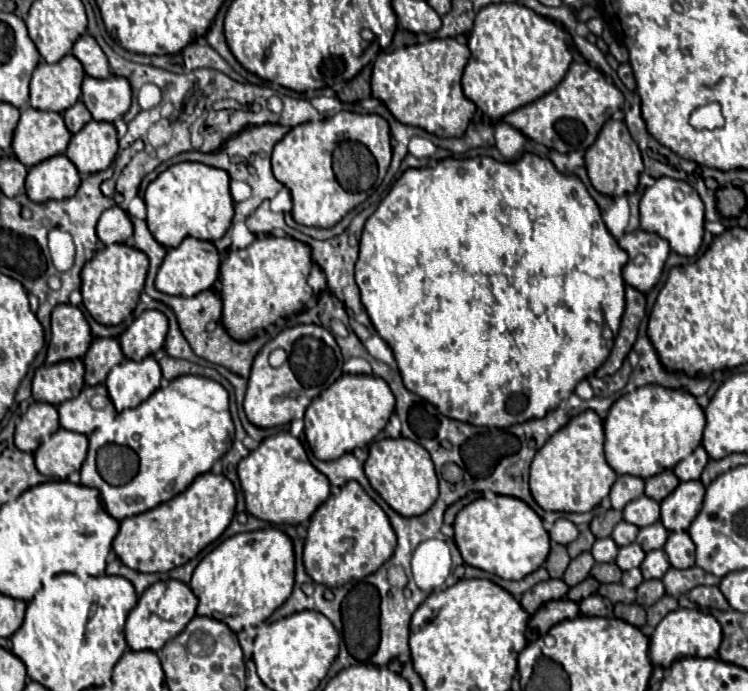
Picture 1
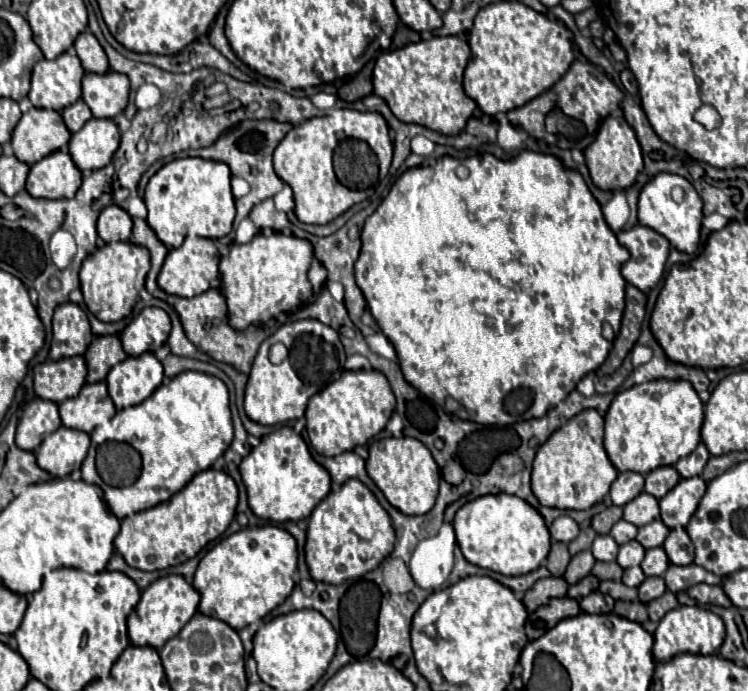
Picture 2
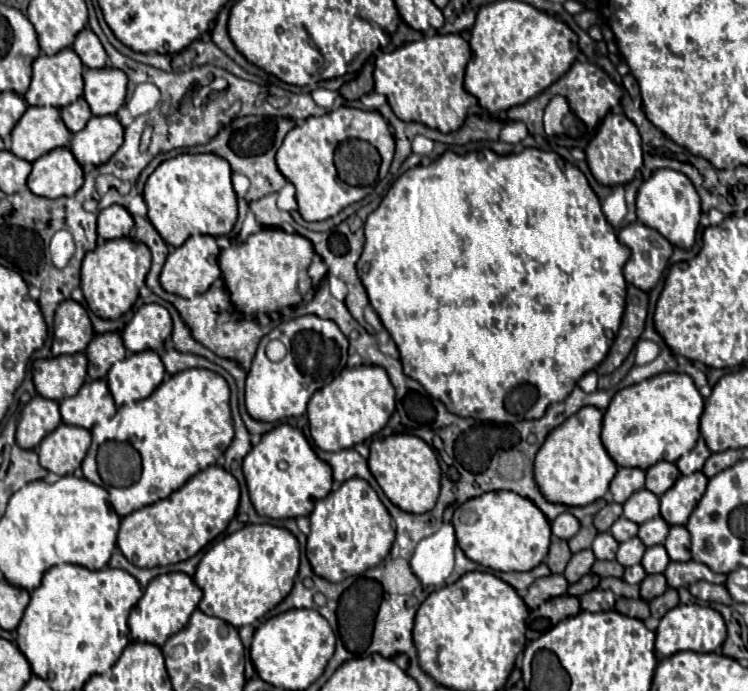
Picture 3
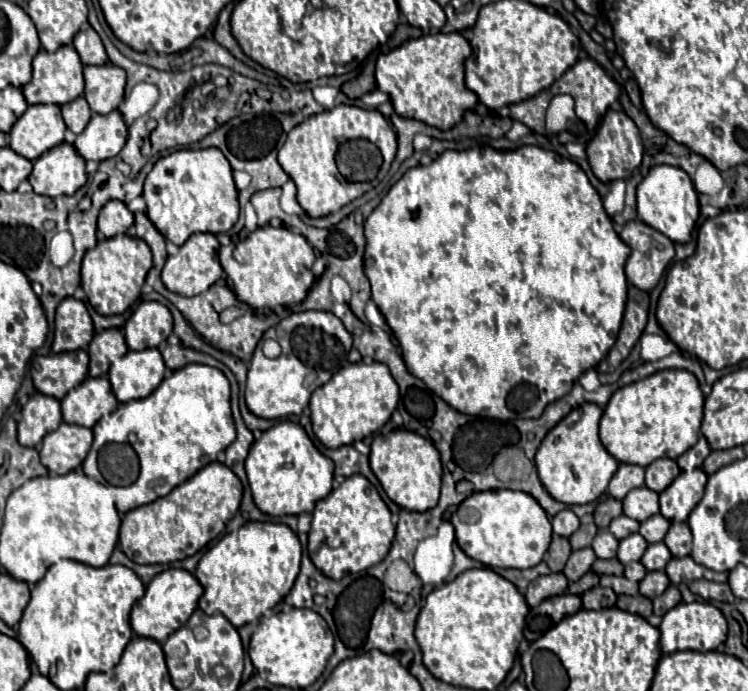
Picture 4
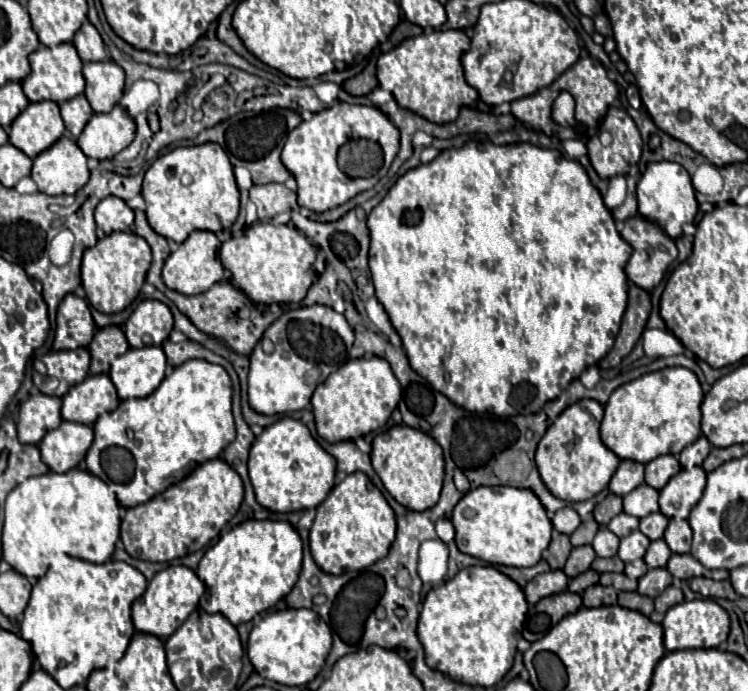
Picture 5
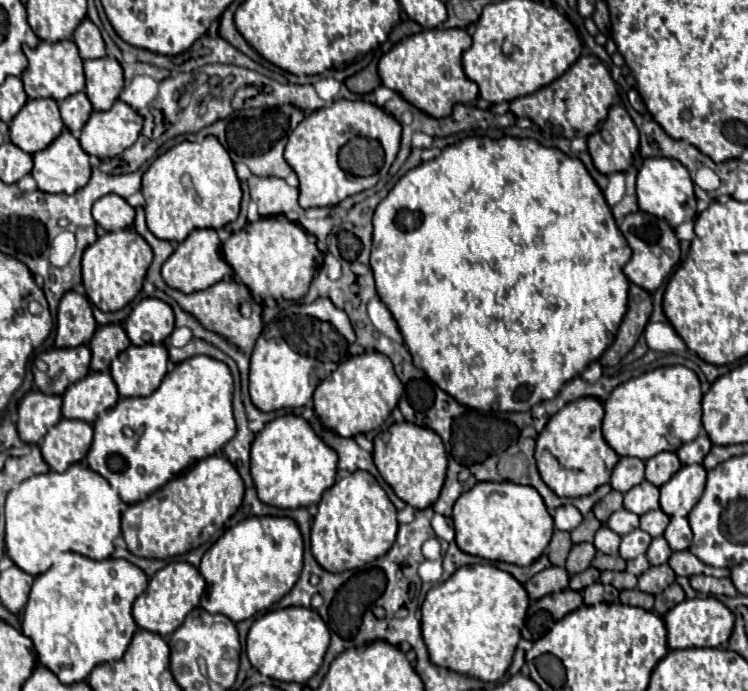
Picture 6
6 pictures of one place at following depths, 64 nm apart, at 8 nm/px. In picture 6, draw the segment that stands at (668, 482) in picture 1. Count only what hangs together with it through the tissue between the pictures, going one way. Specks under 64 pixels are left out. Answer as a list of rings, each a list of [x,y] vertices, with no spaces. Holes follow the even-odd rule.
[[[660,452],[654,458],[646,460],[646,480],[660,488],[680,470],[680,466],[682,464],[674,452]]]

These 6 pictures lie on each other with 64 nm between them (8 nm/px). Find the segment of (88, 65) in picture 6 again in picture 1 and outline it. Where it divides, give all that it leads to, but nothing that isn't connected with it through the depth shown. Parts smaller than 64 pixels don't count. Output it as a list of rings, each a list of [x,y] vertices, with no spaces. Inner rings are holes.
[[[86,76],[82,82],[82,102],[98,122],[116,122],[132,102],[132,90],[126,78],[110,76],[104,80]]]

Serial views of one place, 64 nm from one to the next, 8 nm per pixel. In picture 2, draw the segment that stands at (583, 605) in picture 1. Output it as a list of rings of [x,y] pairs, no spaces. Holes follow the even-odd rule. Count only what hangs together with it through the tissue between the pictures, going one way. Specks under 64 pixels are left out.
[[[592,592],[584,598],[580,598],[580,608],[582,608],[582,612],[588,612],[588,614],[608,614],[610,612],[610,608],[600,592]]]

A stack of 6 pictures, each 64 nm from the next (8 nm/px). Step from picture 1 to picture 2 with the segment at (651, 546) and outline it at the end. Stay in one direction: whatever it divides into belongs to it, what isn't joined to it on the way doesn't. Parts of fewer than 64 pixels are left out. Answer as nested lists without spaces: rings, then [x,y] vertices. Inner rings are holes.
[[[656,518],[654,522],[638,528],[636,540],[638,540],[646,550],[650,550],[650,548],[662,546],[664,540],[666,540],[666,536],[668,536],[668,528],[664,526],[664,522],[662,522],[660,518]]]

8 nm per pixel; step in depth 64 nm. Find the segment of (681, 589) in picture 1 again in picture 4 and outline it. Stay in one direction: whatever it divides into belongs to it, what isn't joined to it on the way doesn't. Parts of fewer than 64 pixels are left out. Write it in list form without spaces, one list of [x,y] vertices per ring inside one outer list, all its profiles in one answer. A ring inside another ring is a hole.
[[[690,556],[686,558],[672,558],[664,570],[670,578],[672,584],[680,584],[680,582],[690,582],[690,580],[698,580],[698,578],[706,578],[712,582],[726,582],[728,574],[726,572],[714,572],[702,564],[696,564]]]

